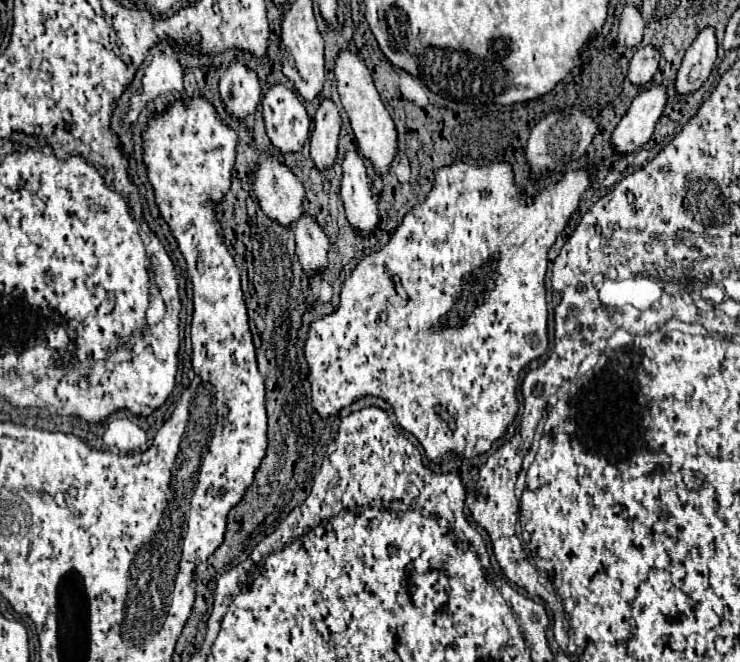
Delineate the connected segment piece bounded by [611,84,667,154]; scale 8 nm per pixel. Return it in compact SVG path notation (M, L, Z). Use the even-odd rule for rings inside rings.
M659 84L641 92L627 114L621 118L611 134L611 146L617 154L631 154L649 142L655 122L659 120L667 102L667 92Z

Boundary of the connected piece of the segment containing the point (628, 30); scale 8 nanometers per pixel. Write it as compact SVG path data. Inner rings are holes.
M625 6L619 22L619 42L627 48L635 48L641 44L645 32L645 22L635 6Z

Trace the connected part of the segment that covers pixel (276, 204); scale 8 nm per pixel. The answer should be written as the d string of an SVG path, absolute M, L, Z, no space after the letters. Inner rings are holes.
M263 156L257 162L253 192L263 214L285 228L293 226L303 216L303 184L273 156Z

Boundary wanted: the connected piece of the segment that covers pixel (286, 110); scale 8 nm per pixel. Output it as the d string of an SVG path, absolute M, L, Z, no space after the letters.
M273 86L261 100L265 130L281 152L299 152L309 138L309 116L301 100L285 86Z

